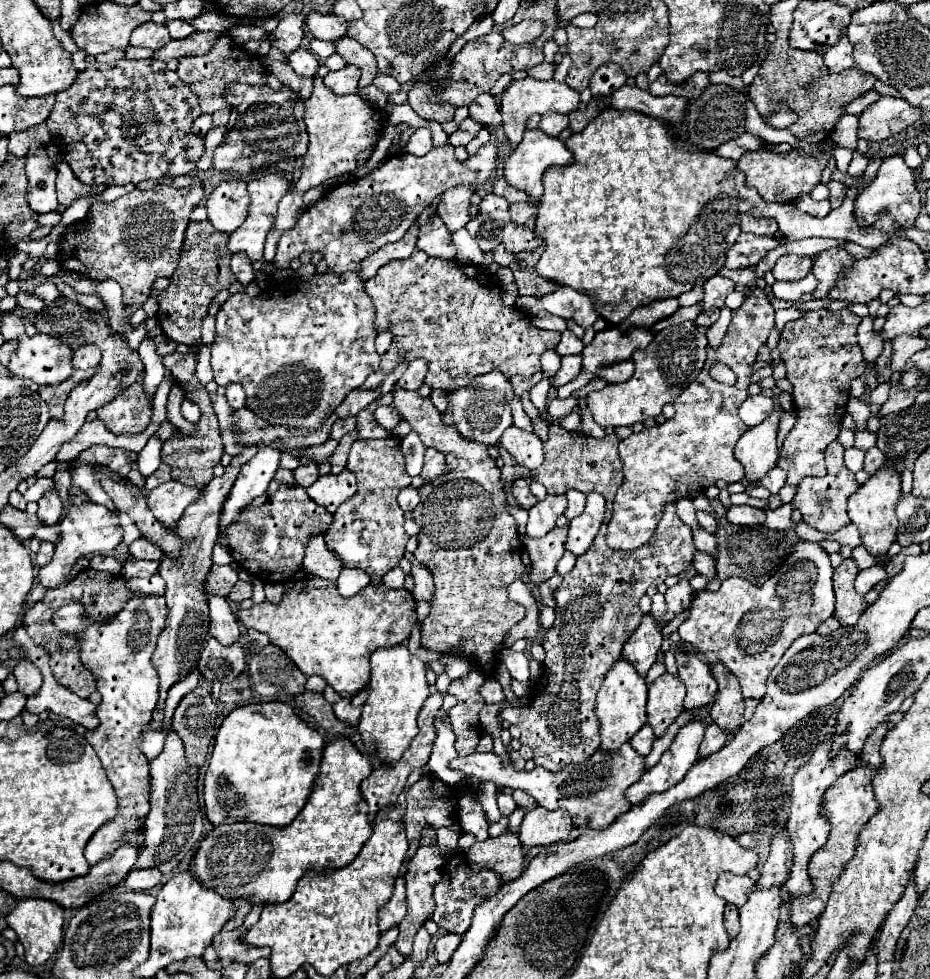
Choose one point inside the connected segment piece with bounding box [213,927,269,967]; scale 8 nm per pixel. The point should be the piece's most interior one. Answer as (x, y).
(229, 946)

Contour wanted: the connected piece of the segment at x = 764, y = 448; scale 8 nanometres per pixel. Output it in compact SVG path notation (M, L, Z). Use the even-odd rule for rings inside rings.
M775 407L769 419L765 419L757 427L751 427L735 445L735 457L743 463L745 481L749 485L757 485L759 479L765 477L777 465L779 417L781 409Z

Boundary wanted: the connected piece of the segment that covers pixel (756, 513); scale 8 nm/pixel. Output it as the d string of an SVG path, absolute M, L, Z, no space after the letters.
M747 505L731 507L727 511L727 519L735 525L761 525L761 523L765 523L765 511L747 507Z

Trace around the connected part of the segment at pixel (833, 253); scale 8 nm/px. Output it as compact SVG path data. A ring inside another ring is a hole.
M827 249L827 251L821 251L817 257L815 257L815 265L813 265L813 273L817 275L817 289L813 291L813 299L823 299L829 295L829 291L833 289L833 285L837 285L837 279L841 277L841 271L843 267L851 267L853 263L853 255L847 251L847 249Z

